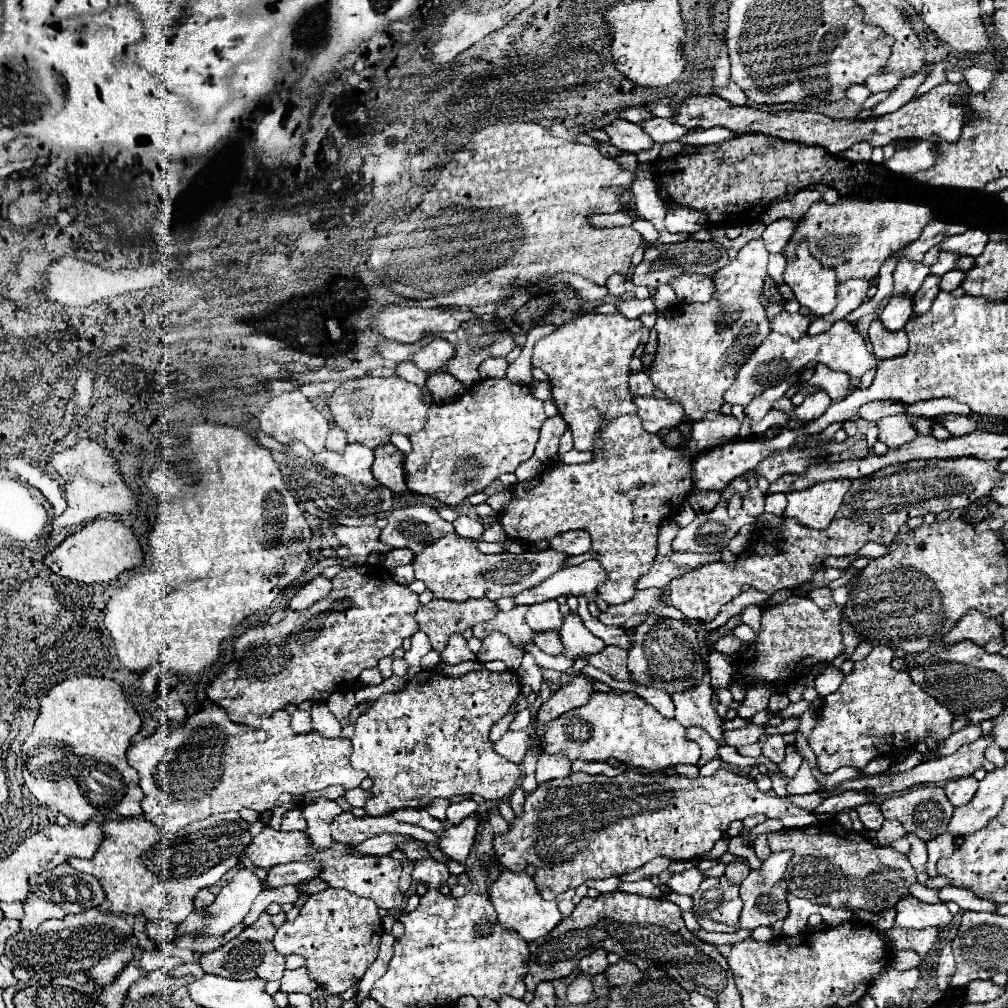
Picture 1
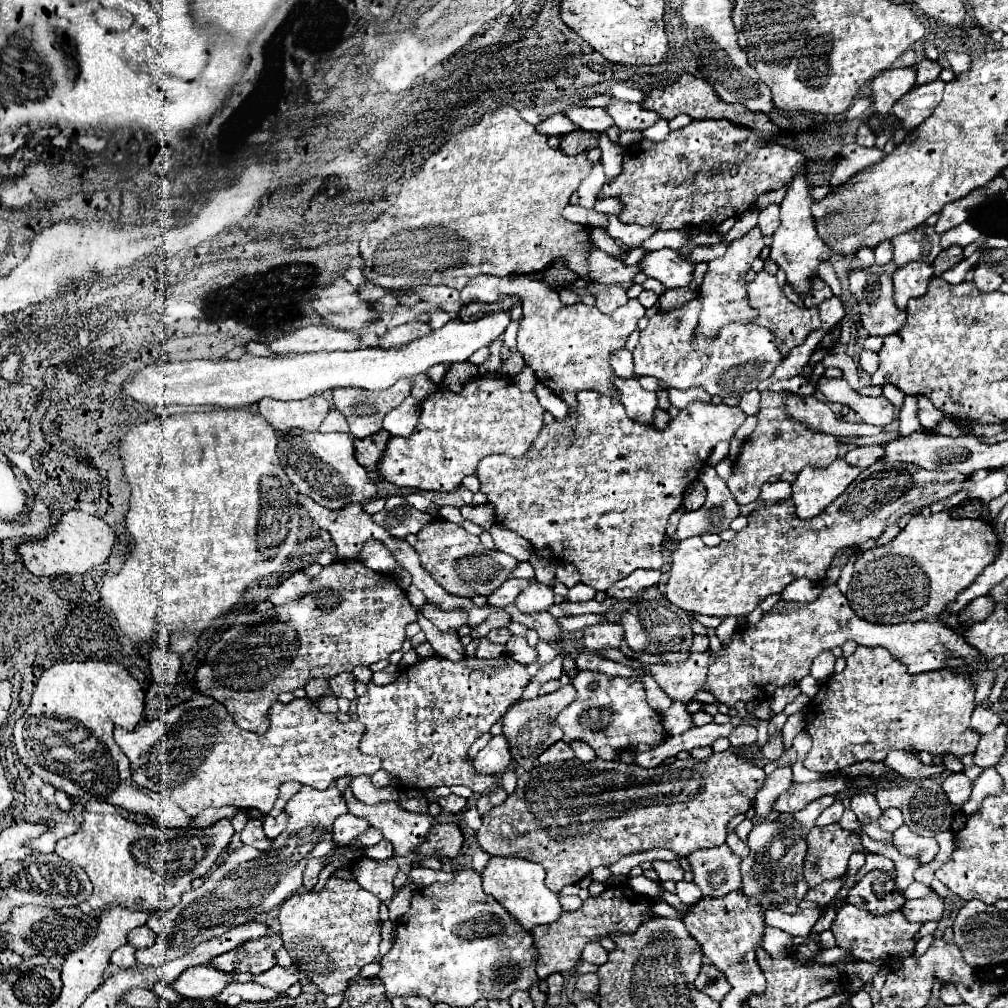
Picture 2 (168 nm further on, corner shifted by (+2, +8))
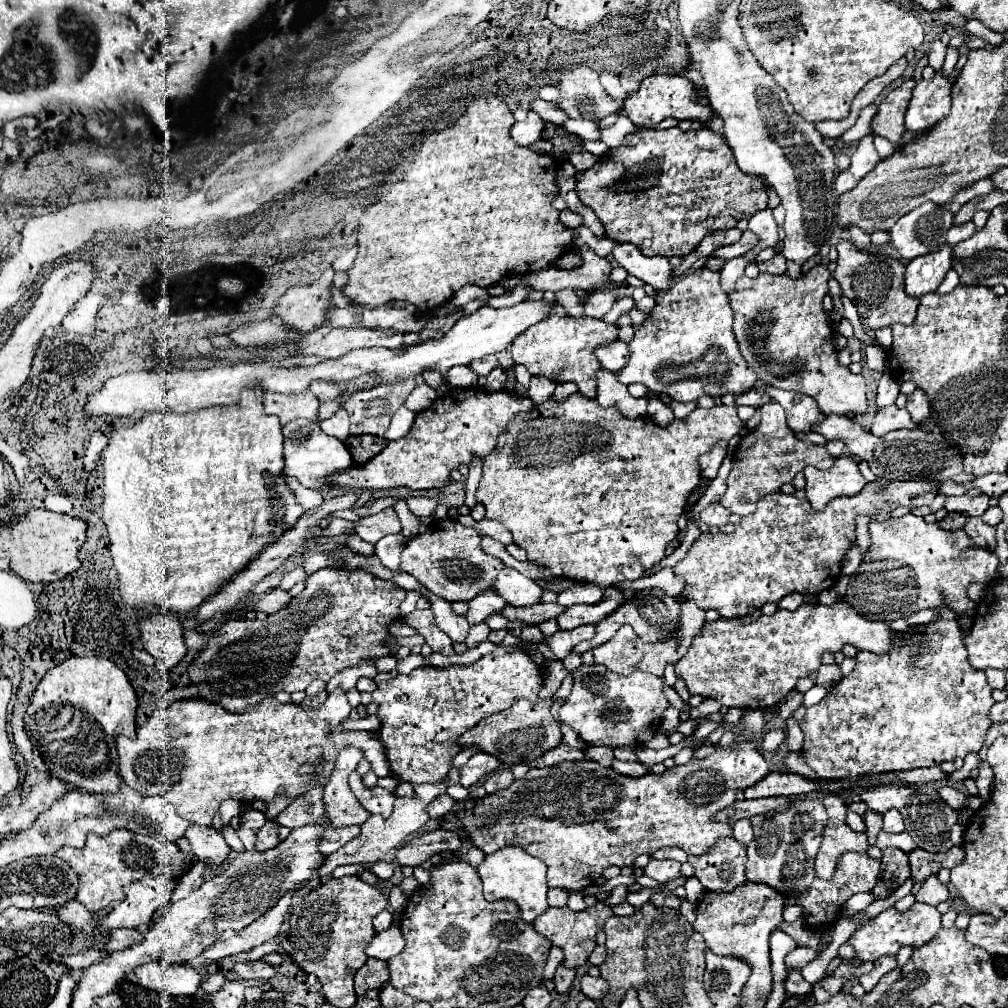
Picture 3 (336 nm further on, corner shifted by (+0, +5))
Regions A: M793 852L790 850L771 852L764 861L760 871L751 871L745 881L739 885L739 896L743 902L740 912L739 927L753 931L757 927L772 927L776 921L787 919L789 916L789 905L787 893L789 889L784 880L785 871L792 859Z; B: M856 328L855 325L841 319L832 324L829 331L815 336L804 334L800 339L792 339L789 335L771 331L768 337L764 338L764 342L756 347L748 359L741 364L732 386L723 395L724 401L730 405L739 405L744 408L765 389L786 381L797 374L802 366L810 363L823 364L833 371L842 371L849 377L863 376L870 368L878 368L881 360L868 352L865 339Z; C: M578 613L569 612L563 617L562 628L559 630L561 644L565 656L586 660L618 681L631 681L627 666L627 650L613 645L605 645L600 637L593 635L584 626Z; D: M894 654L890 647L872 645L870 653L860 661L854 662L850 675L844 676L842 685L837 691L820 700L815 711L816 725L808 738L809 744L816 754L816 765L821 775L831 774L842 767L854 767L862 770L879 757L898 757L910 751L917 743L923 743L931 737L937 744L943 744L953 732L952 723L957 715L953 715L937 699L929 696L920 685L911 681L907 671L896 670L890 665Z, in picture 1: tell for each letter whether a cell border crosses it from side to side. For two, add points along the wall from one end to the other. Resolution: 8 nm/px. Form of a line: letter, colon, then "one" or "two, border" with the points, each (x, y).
A: one
B: one
C: two, border (606, 645), (598, 652), (591, 654), (582, 653), (578, 656)
D: one

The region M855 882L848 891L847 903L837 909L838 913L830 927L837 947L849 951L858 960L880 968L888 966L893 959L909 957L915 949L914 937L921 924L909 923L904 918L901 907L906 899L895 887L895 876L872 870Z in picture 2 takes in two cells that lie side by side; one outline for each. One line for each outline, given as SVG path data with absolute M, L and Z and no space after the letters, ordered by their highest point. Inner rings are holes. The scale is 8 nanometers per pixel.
M872 870L855 882L845 900L872 915L887 915L899 911L906 903L904 895L895 887L894 875Z
M847 902L837 909L837 912L834 923L830 927L830 931L836 939L836 945L852 953L858 960L862 959L883 968L883 966L888 966L893 959L903 960L913 953L914 937L920 930L921 924L907 922L901 910L887 915L872 915Z

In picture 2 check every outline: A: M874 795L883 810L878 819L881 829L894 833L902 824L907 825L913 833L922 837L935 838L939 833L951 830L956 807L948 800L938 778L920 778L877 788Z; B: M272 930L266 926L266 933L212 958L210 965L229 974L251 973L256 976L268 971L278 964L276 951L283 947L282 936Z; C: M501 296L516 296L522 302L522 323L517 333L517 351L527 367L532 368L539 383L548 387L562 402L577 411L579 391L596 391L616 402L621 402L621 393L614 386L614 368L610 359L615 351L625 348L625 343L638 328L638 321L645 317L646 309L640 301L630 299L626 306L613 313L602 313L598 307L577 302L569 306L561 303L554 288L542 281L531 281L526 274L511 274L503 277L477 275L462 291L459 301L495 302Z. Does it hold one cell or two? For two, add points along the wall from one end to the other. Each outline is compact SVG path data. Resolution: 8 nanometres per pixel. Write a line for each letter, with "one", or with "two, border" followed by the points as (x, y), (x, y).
A: two, border (883, 810), (896, 807), (901, 812), (904, 823)
B: one
C: one

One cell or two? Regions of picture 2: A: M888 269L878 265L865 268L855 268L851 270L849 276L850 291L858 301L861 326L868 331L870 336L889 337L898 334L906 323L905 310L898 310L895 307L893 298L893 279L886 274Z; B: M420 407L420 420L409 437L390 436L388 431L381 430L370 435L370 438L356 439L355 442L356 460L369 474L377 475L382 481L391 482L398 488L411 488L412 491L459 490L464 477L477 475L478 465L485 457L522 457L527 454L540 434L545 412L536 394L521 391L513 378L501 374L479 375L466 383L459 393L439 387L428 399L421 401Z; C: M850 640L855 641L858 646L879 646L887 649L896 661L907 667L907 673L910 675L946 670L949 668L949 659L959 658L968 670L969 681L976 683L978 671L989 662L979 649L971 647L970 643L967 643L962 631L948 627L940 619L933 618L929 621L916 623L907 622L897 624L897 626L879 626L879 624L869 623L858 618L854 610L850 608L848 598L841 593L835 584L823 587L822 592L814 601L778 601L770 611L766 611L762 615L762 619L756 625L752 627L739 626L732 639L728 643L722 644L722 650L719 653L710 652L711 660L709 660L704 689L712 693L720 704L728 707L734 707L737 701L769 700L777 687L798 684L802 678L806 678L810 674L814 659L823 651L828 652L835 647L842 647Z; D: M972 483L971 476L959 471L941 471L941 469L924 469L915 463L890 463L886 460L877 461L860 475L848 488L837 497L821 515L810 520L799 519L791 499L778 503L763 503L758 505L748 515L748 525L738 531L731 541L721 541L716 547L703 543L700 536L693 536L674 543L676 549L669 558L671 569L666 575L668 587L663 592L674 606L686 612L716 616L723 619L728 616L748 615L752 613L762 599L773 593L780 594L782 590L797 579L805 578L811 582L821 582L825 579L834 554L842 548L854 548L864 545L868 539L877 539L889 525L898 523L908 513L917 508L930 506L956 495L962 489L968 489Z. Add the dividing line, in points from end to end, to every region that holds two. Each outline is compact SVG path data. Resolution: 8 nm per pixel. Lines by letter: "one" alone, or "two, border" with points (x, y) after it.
A: one
B: two, border (391, 436), (379, 460), (376, 474)
C: one
D: one

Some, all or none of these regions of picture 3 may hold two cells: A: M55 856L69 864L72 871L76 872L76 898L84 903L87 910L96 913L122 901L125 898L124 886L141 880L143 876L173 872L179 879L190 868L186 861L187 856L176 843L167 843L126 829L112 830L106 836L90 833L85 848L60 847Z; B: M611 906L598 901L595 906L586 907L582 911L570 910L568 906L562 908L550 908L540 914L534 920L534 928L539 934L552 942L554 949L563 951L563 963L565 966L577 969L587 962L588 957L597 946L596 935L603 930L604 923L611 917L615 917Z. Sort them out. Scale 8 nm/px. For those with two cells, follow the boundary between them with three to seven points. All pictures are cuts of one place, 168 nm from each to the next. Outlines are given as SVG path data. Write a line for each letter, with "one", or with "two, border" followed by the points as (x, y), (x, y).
A: one
B: one

